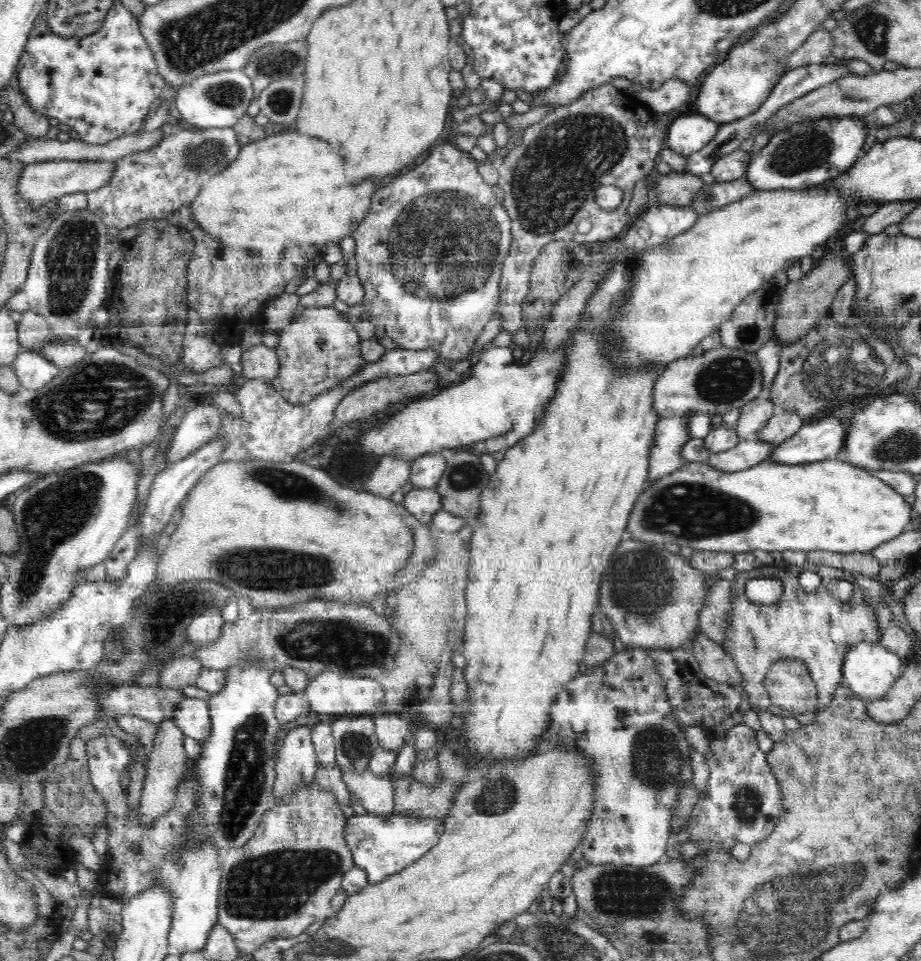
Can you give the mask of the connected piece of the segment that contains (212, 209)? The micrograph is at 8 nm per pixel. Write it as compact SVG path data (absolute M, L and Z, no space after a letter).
M283 130L244 145L241 150L232 166L214 178L209 177L208 184L200 188L200 194L197 193L189 205L196 218L193 226L198 222L204 234L218 239L226 248L258 248L260 242L268 242L270 238L278 244L286 240L294 246L338 244L356 232L370 212L370 200L376 192L376 184L372 184L372 180L364 180L364 184L352 188L344 176L344 160L340 160L340 152L336 152L330 144L324 144L324 140L312 140L298 131Z

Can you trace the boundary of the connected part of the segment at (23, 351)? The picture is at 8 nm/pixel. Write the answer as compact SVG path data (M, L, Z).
M20 348L12 368L23 388L44 388L50 384L60 369L49 362L38 349Z

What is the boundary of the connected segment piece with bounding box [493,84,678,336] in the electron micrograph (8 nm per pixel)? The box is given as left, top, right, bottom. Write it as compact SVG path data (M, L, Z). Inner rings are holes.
M611 84L600 85L597 88L590 89L588 93L582 95L581 98L578 101L574 101L572 105L550 111L547 116L544 116L544 118L540 120L540 122L529 126L524 131L524 136L522 136L522 144L518 144L516 148L512 148L512 150L506 154L506 158L504 158L504 160L496 161L493 164L493 171L498 172L499 174L497 185L504 190L503 206L504 209L506 209L506 213L510 216L510 221L512 221L512 242L509 248L509 253L503 260L503 269L501 270L501 279L499 282L500 296L499 303L497 304L497 310L501 314L501 330L504 330L504 332L508 332L508 334L514 336L514 334L518 334L518 330L523 328L523 300L528 294L528 280L530 280L530 272L532 272L534 260L536 260L537 256L540 256L540 250L544 248L546 244L554 240L573 240L578 244L586 244L603 240L608 241L609 239L621 236L626 228L630 226L632 222L628 220L628 216L626 216L626 208L628 208L628 204L630 204L630 198L632 198L632 190L634 190L634 185L638 182L638 180L655 173L654 168L657 162L656 160L658 159L662 148L664 149L664 145L667 145L668 127L677 116L678 114L676 111L652 115L651 108L648 105L645 105L644 102L637 101L634 94L626 93L625 91L620 92L620 90L616 89ZM599 185L617 186L620 190L622 190L623 199L619 204L620 206L618 206L616 210L604 210L604 208L601 208L598 203L596 203L595 196Z

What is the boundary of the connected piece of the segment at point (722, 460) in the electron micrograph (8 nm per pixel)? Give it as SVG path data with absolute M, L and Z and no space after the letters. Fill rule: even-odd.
M758 438L755 441L738 441L732 448L713 454L708 460L708 465L731 473L748 470L768 461L768 456L772 456L775 446Z

